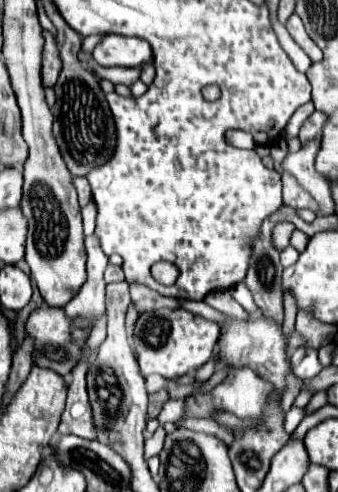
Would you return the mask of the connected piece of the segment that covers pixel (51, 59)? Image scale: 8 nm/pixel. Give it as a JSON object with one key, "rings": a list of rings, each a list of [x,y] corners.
{"rings":[[[45,30],[45,48],[43,48],[43,86],[53,86],[59,78],[61,72],[61,58],[59,58],[59,50],[55,44],[55,36]]]}

